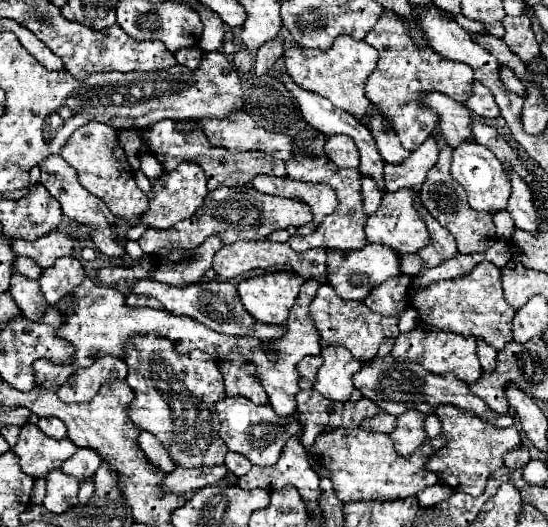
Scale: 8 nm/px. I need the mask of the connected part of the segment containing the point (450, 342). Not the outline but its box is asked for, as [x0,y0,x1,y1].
[393,322,483,384]

